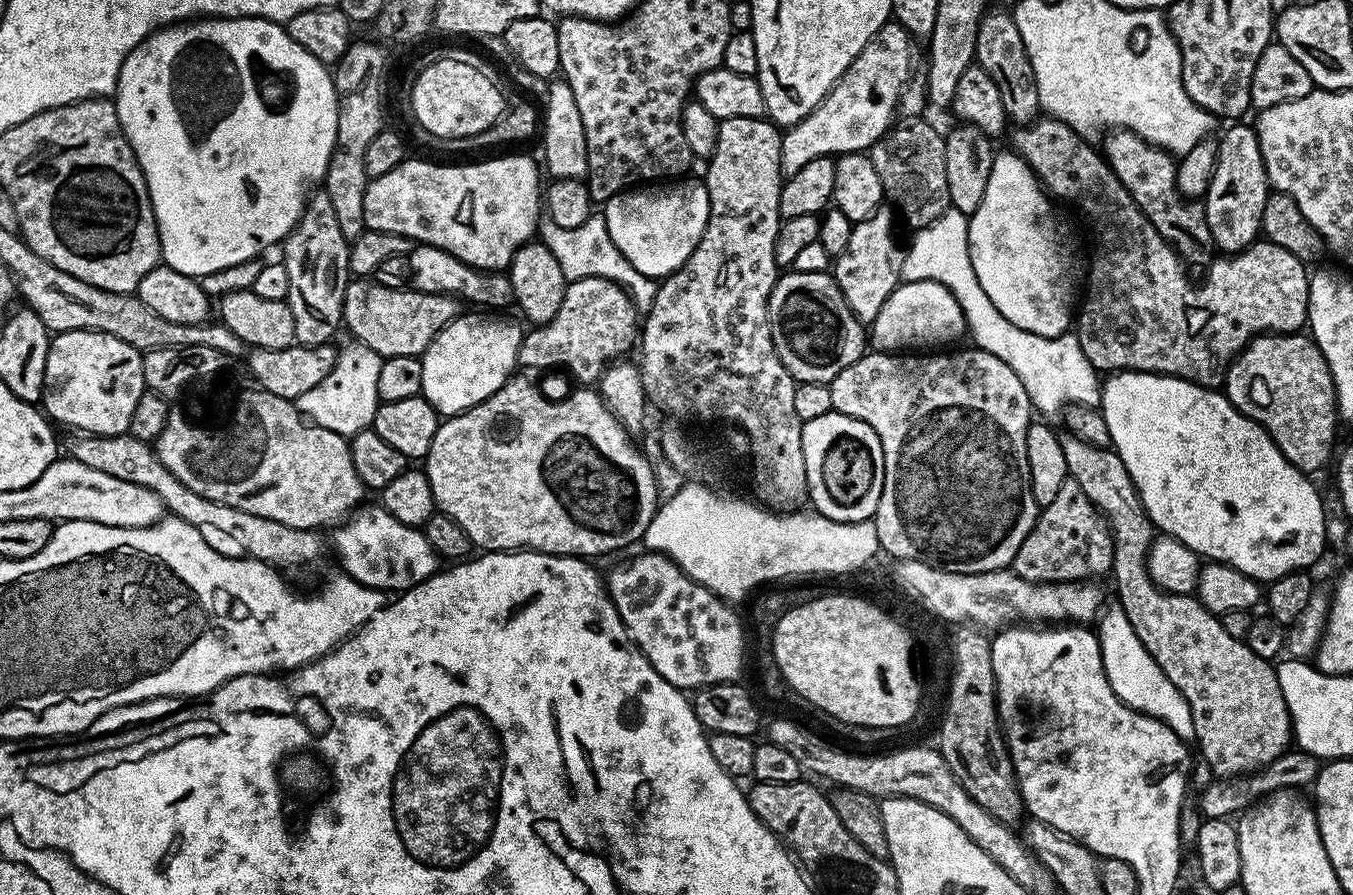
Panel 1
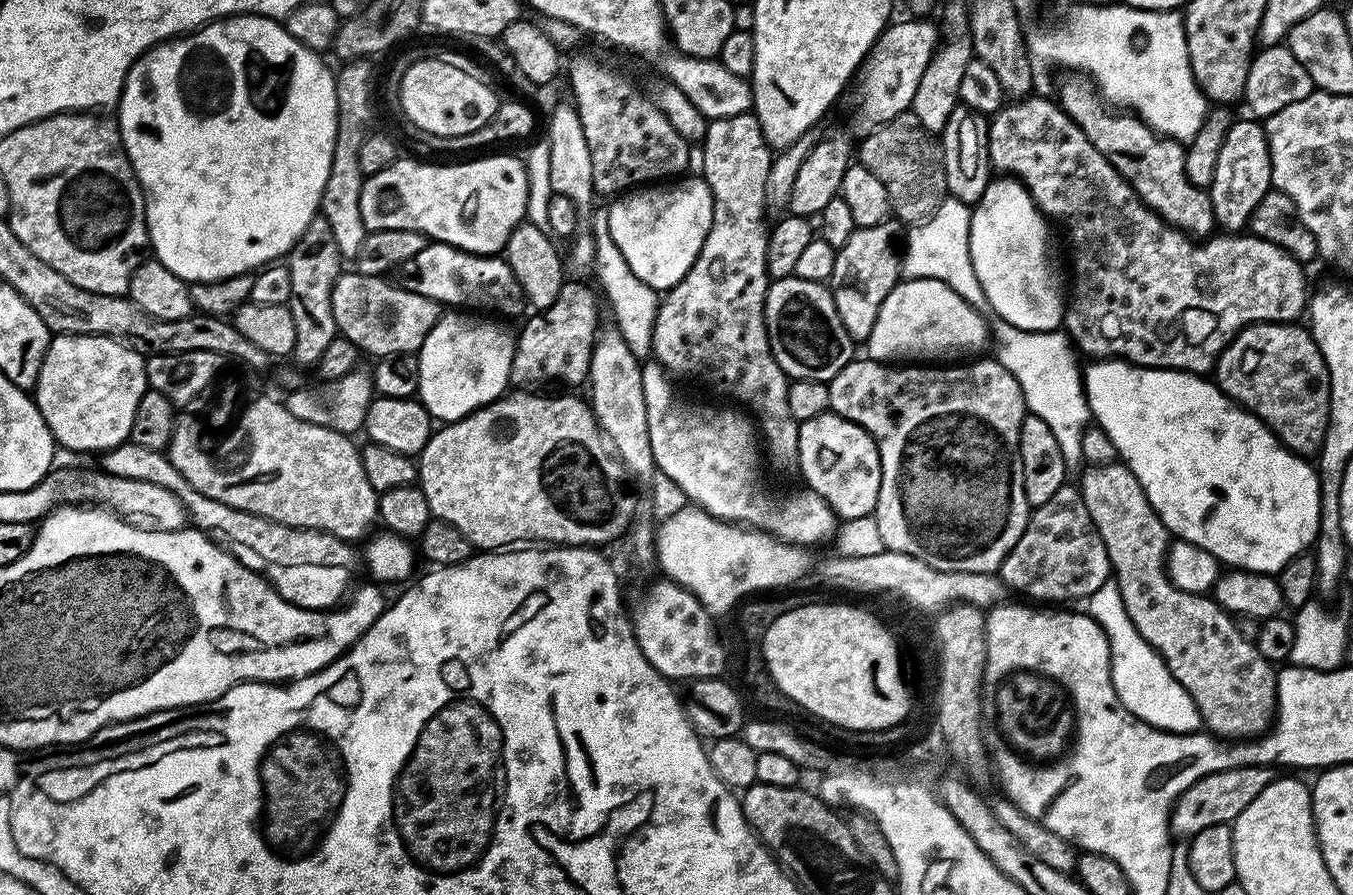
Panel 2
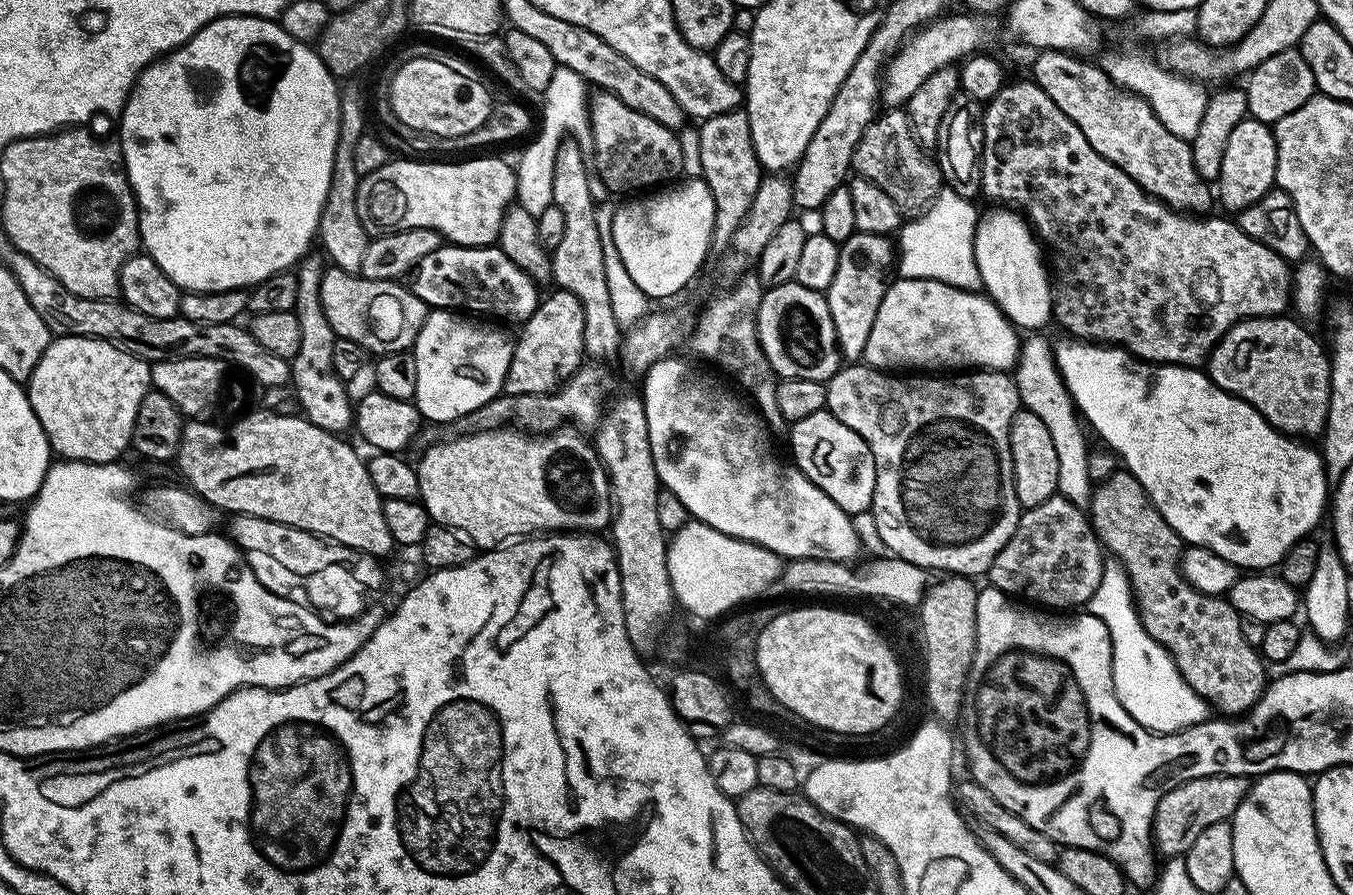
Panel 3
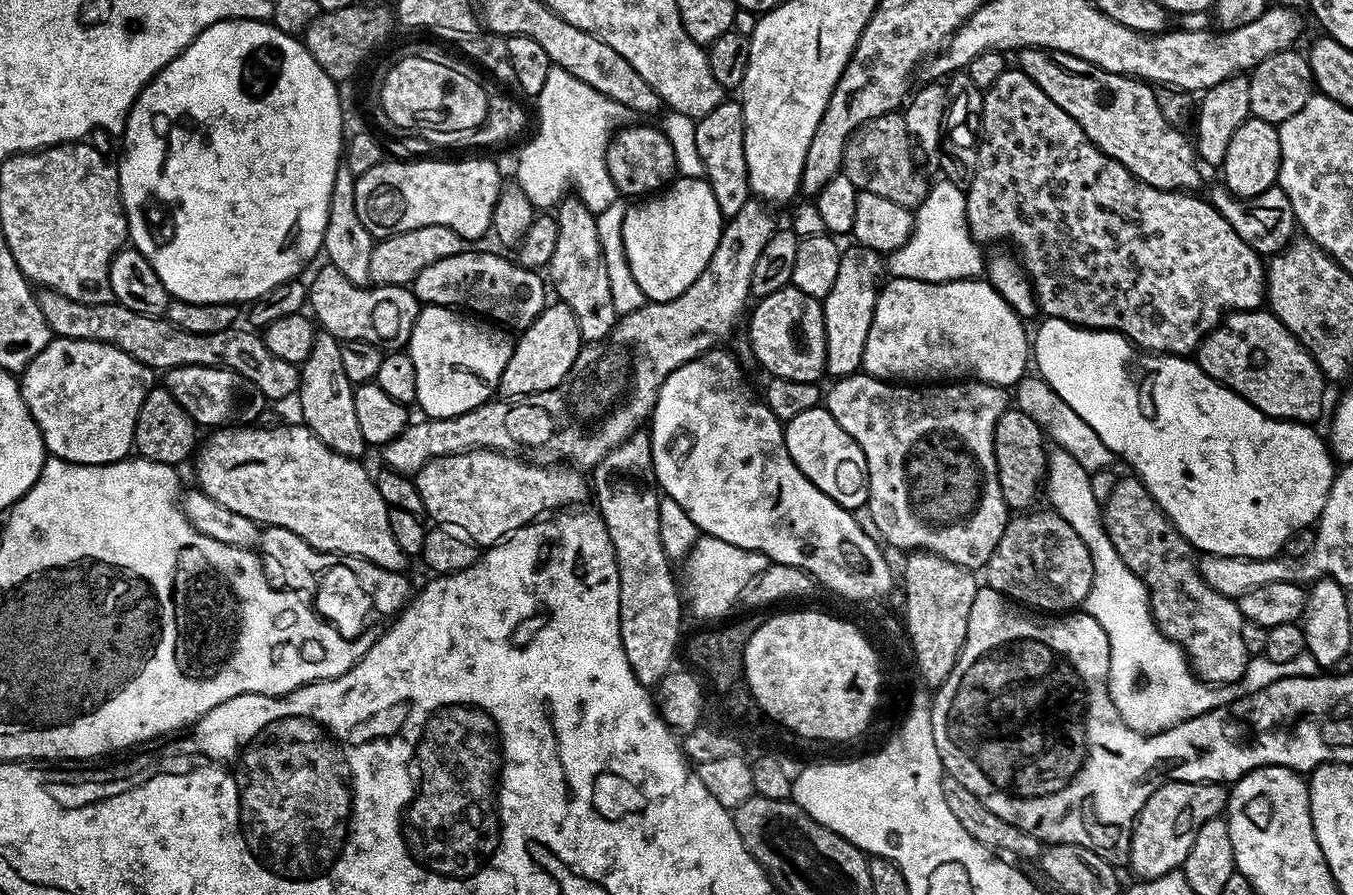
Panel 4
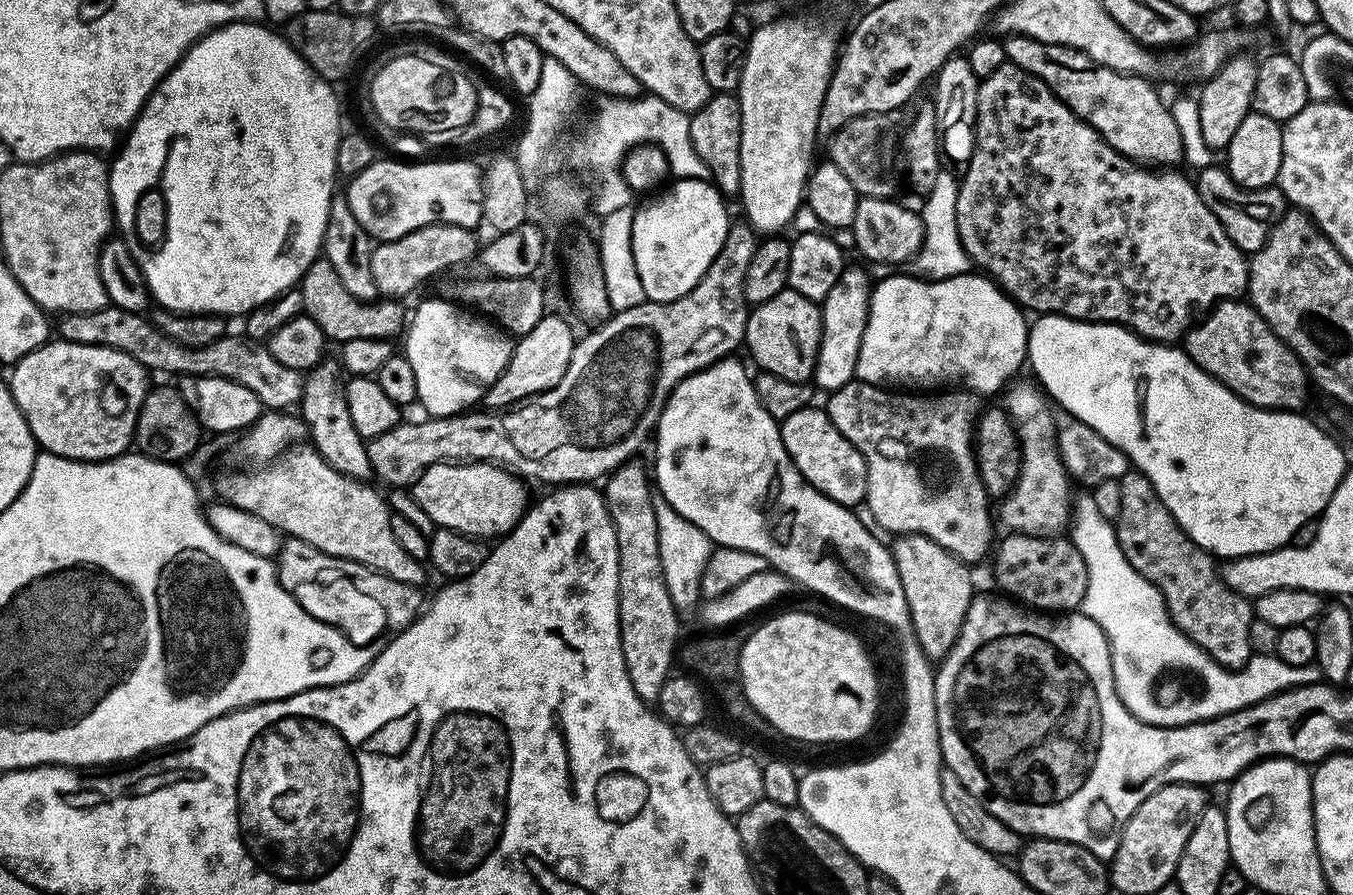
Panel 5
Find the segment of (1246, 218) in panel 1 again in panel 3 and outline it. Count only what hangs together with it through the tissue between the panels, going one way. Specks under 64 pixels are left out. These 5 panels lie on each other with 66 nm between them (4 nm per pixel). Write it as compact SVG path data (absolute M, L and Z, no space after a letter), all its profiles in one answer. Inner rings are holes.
M1245 118L1234 126L1225 154L1221 162L1218 179L1218 200L1233 214L1249 208L1255 200L1260 200L1272 191L1276 182L1276 134L1261 120Z

